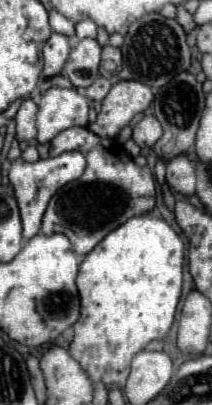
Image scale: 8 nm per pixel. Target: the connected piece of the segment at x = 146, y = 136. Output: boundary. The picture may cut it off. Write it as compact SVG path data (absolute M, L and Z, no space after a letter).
M153 114L143 116L135 126L133 126L133 140L139 146L153 146L161 138L163 130L159 126L159 120Z

